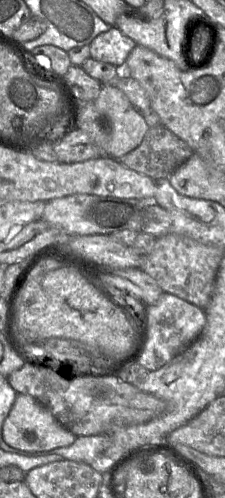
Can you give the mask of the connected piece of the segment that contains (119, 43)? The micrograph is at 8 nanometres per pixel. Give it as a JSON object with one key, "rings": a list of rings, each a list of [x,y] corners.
{"rings":[[[117,27],[97,35],[90,46],[90,58],[124,69],[124,63],[137,44]]]}

